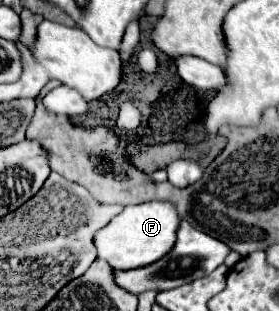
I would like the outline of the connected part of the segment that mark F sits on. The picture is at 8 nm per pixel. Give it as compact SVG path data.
M149 201L141 205L127 205L93 237L97 257L105 259L113 269L135 269L155 259L161 259L175 245L175 231L179 227L179 215L171 203Z

